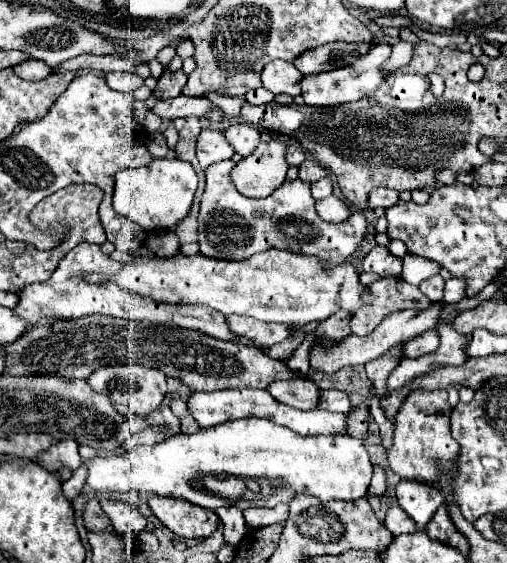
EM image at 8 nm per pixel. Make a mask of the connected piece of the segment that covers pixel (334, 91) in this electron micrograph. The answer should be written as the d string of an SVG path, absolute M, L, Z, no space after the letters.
M377 44L377 46L373 46L373 50L367 56L357 60L357 64L353 64L351 68L337 68L337 70L329 70L329 72L317 72L317 74L303 76L303 82L301 82L303 100L311 106L339 106L343 102L353 102L353 100L365 98L367 94L377 90L379 84L385 80L385 74L379 70L379 66L383 60L389 58L389 54L391 54L391 46Z

